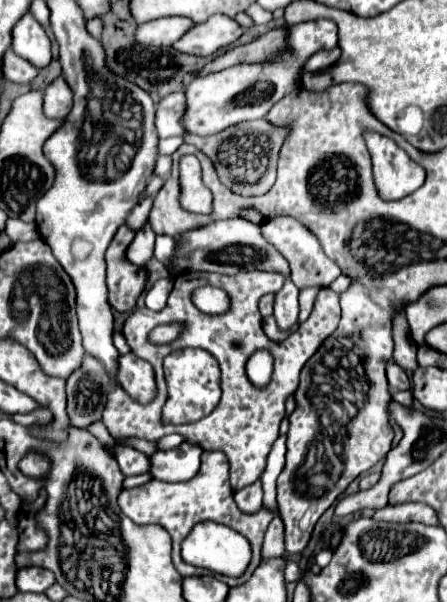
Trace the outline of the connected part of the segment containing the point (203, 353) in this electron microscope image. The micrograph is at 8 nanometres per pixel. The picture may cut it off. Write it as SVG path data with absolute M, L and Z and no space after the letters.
M183 348L171 352L165 358L165 378L169 388L169 400L163 408L163 420L165 420L165 412L175 412L175 416L167 418L167 422L181 420L181 412L185 408L177 404L217 404L221 398L221 370L217 360L207 350Z

